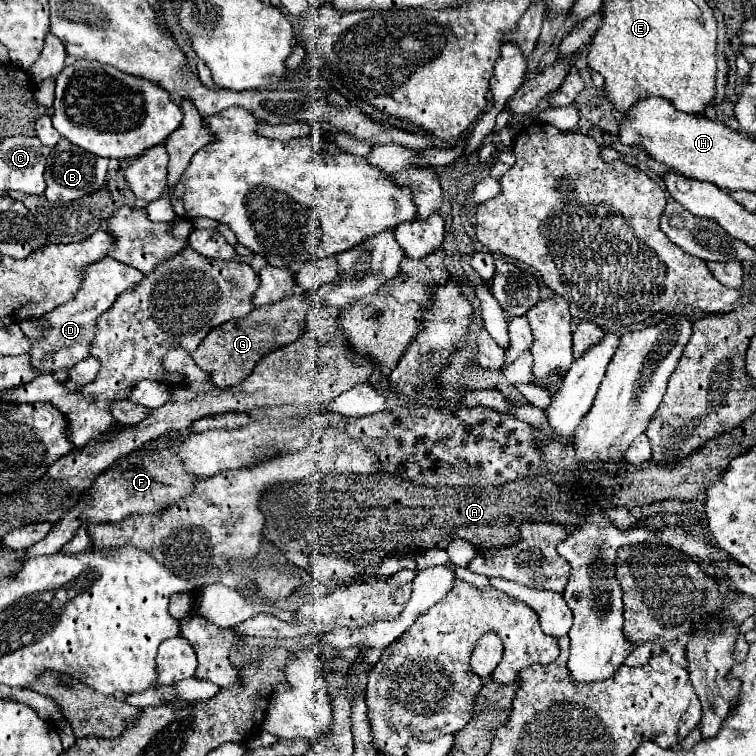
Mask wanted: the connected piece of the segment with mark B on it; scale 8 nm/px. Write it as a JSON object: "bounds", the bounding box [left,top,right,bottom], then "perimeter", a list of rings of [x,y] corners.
{"bounds":[46,138,108,202],"perimeter":[[[62,138],[50,152],[48,162],[46,162],[46,198],[50,202],[72,202],[76,198],[84,198],[88,194],[94,194],[96,190],[100,190],[102,186],[106,186],[108,182],[108,158],[100,158],[94,156],[74,144],[70,144],[66,138]]]}

